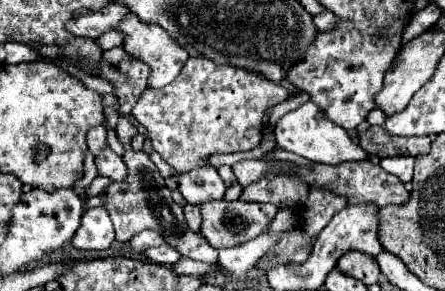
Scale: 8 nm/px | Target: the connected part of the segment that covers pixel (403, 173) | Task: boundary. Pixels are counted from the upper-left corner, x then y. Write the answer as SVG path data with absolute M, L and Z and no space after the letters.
M383 157L381 159L381 167L391 173L391 175L397 175L403 183L411 181L413 179L413 163L415 159L413 157Z

